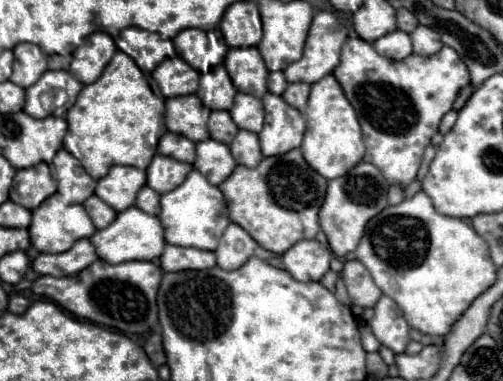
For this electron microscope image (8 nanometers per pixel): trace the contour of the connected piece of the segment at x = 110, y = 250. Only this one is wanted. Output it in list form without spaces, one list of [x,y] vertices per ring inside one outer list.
[[[130,207],[126,211],[120,211],[116,215],[116,219],[96,231],[92,237],[90,237],[94,249],[96,249],[96,255],[102,259],[102,261],[108,261],[108,263],[120,263],[120,261],[134,261],[134,259],[142,259],[142,261],[156,261],[160,257],[160,253],[164,251],[164,229],[160,225],[160,219],[158,217],[152,217],[144,211],[140,211],[138,207]]]

